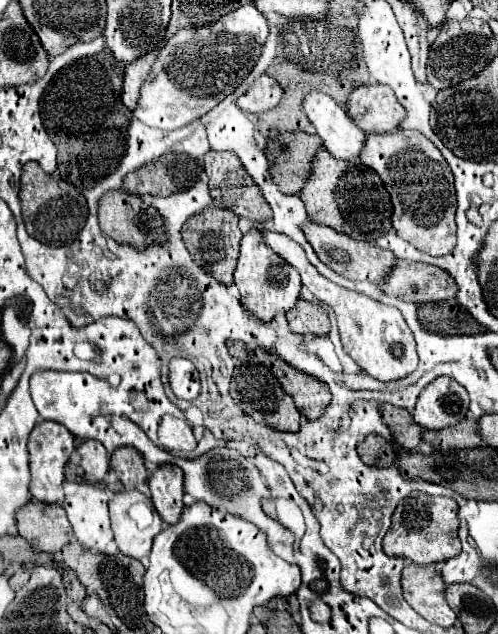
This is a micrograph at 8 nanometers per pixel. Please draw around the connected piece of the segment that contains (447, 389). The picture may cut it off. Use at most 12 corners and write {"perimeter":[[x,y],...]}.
{"perimeter":[[451,377],[419,395],[413,419],[445,429],[465,419],[469,395]]}

